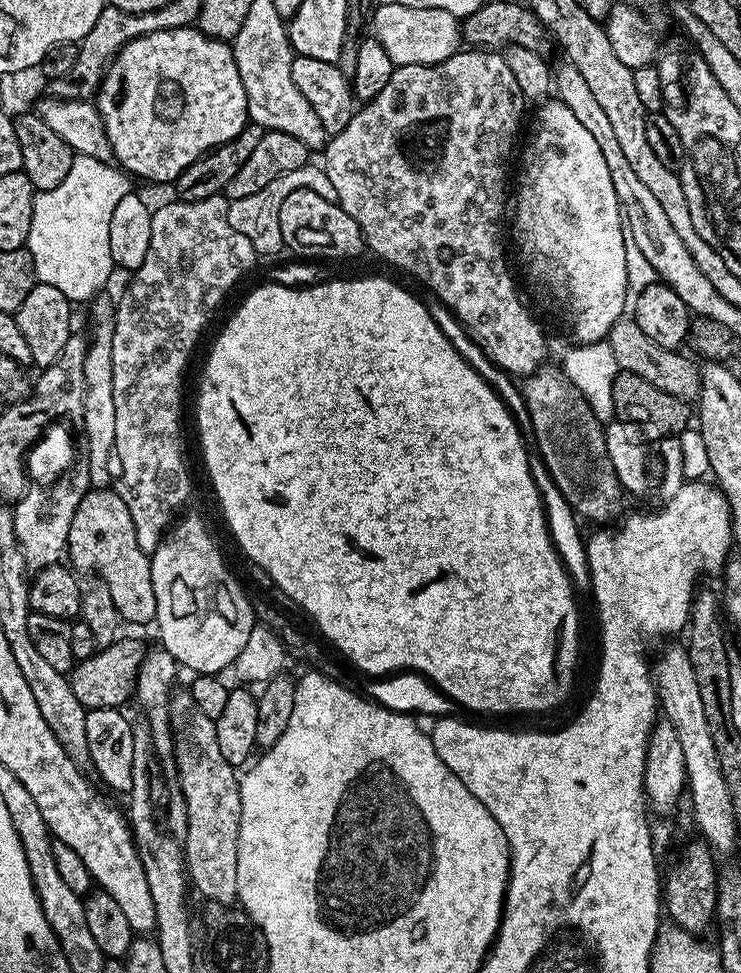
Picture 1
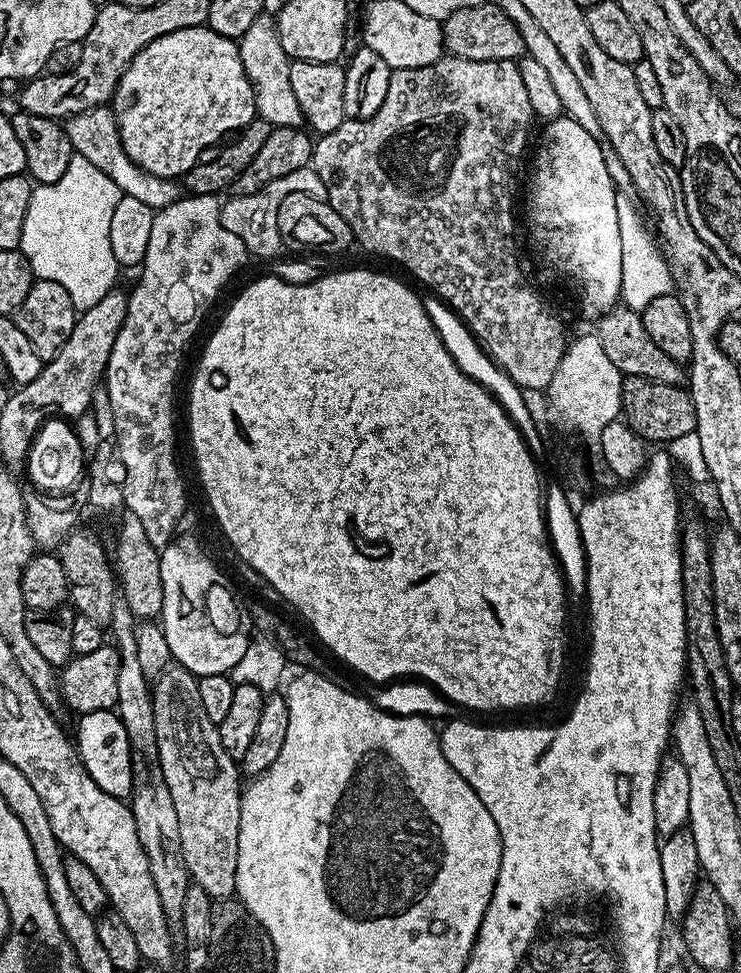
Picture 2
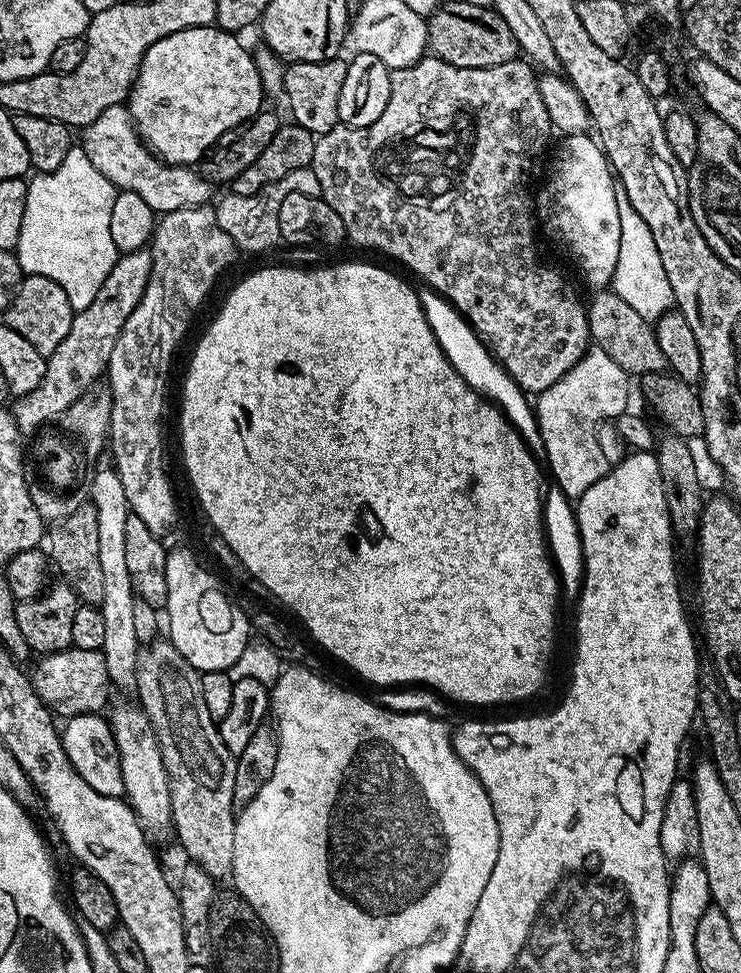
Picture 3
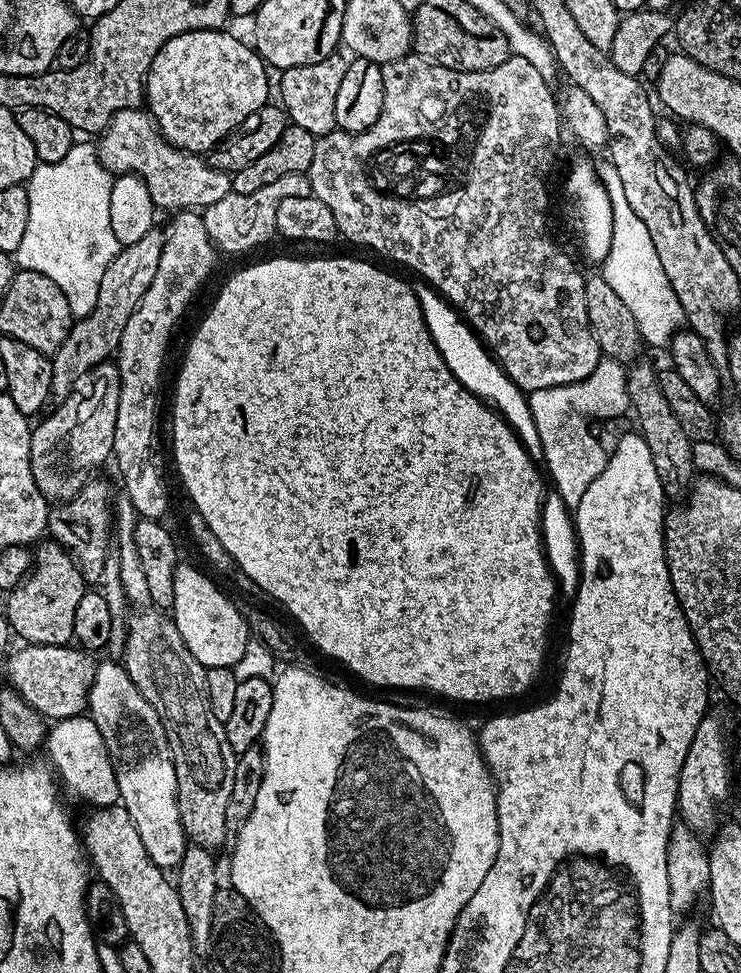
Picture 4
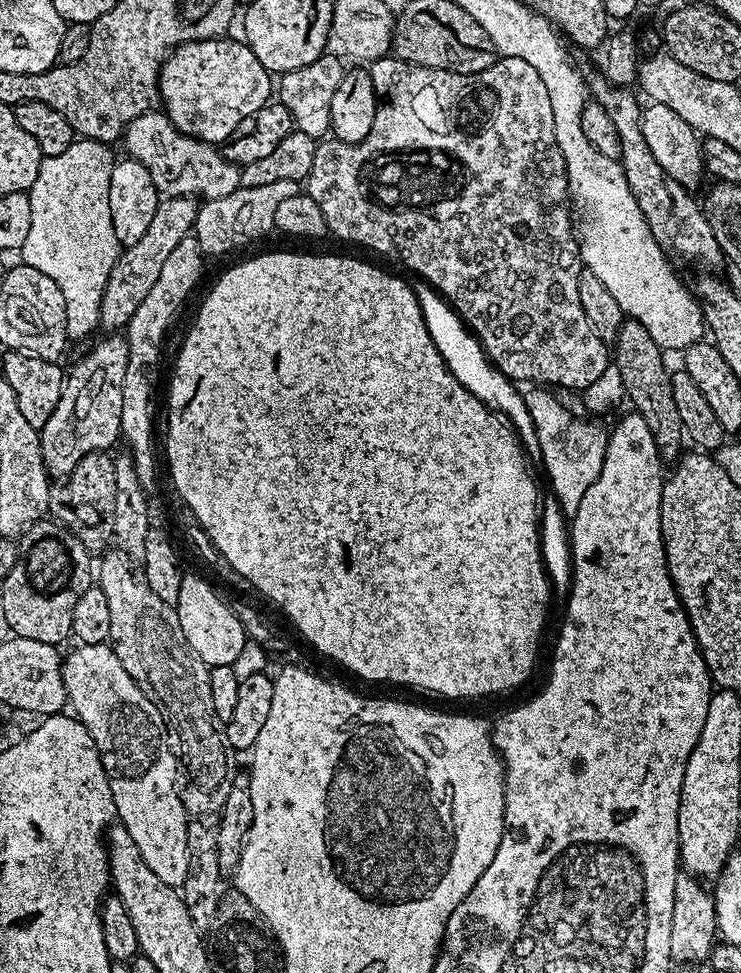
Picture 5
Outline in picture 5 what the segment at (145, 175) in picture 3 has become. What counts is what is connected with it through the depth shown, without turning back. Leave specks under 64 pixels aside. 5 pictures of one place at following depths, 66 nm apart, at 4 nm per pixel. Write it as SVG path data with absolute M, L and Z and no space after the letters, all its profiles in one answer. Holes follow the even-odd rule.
M153 110L134 118L134 122L124 129L122 145L129 157L150 170L150 178L154 182L156 191L161 197L170 196L197 196L204 200L214 198L226 198L226 194L234 194L234 190L240 187L241 165L230 162L224 157L223 151L217 145L207 144L193 136L182 134L172 125L170 118L164 115L163 111Z

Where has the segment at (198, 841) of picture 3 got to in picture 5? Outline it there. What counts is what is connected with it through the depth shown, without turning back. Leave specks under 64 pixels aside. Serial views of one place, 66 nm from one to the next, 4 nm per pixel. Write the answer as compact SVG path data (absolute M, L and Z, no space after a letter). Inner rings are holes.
M108 550L103 553L102 559L104 561L101 564L99 561L98 564L98 587L106 594L110 605L110 647L118 654L118 662L122 662L122 666L126 666L126 674L130 674L130 678L134 678L134 682L140 687L142 694L146 694L146 698L150 698L150 702L154 702L158 706L158 710L164 719L164 724L168 727L168 743L172 745L172 753L176 756L179 771L182 773L182 779L178 784L180 797L182 798L182 806L188 811L189 817L215 817L219 813L221 806L226 802L226 797L230 794L230 786L234 782L236 775L238 775L238 768L236 768L236 759L238 759L238 756L230 746L230 742L224 733L225 721L220 720L218 714L214 714L214 698L210 695L209 665L204 664L202 658L198 658L198 654L194 654L190 642L186 642L186 634L182 634L182 622L178 622L178 614L176 613L175 607L166 602L162 602L162 598L158 598L158 594L154 594L154 590L150 590L148 581L133 571L131 562L127 560L124 552Z

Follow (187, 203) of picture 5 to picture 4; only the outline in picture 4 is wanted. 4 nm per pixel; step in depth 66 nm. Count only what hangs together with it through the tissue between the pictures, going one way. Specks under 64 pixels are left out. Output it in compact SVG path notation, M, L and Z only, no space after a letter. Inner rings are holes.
M153 226L149 232L142 234L142 238L138 238L138 242L123 245L114 262L106 266L106 274L102 274L102 282L98 286L98 302L94 302L94 310L73 323L62 346L58 346L51 357L52 396L57 401L68 397L74 382L78 382L78 378L82 378L86 370L105 363L119 349L122 330L126 330L130 314L134 314L138 302L142 302L142 294L146 294L146 290L150 290L150 282L154 282L158 260L162 258L164 233L163 227Z

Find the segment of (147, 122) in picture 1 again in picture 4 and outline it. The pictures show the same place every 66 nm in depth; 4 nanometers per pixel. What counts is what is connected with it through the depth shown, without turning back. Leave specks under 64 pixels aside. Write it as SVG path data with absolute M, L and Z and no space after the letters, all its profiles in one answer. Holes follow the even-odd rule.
M211 28L178 34L170 38L170 42L166 42L158 54L154 54L148 79L144 81L146 108L160 127L160 133L175 148L184 152L207 154L224 137L233 135L241 126L247 125L257 110L269 103L268 75L269 69L255 47L251 43L243 44L238 37L231 36L228 30Z

